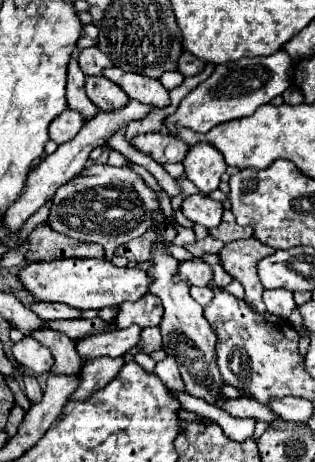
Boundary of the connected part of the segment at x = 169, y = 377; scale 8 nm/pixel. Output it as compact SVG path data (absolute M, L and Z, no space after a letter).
M172 356L160 360L156 364L156 370L154 370L160 380L174 392L184 392L184 382L180 380L180 372L178 372L178 366L176 366L176 360Z

